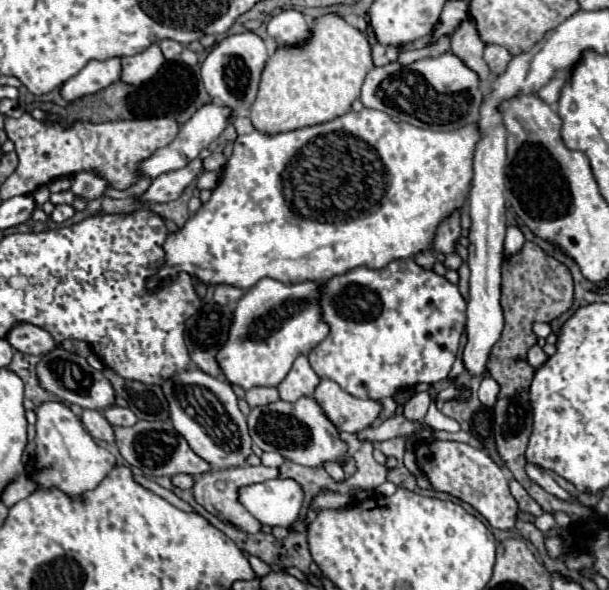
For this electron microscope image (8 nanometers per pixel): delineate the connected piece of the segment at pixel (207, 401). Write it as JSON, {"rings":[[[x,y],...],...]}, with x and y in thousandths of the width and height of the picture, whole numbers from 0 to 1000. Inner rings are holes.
{"rings":[[[317,624],[287,634],[284,644],[274,644],[268,651],[268,664],[281,692],[281,715],[287,729],[314,753],[314,763],[323,773],[360,797],[406,786],[406,776],[415,769],[412,739],[406,732],[402,705],[389,688],[389,671],[376,651]]]}

